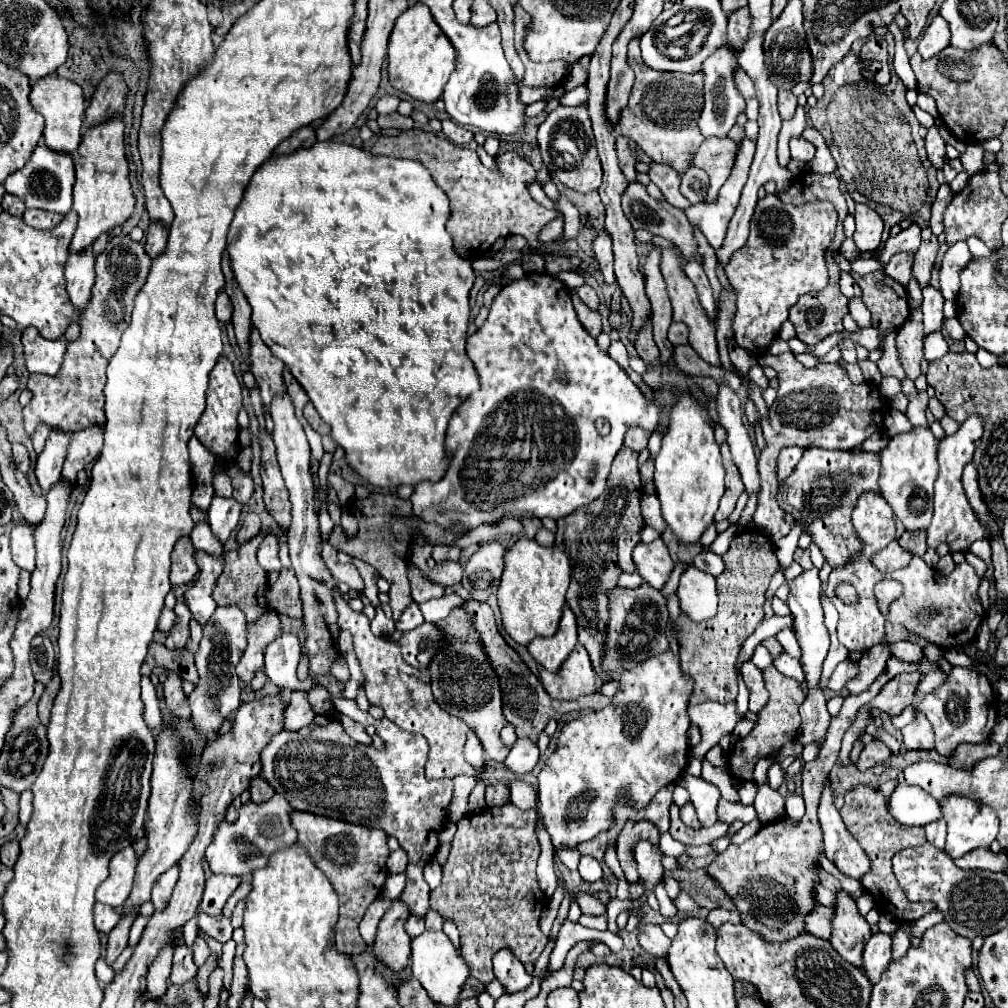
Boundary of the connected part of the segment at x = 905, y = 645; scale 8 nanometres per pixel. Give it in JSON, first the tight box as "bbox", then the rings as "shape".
{"bbox":[889,642,923,664],"shape":[[[895,642],[889,648],[895,658],[909,662],[909,664],[919,664],[923,658],[923,648],[919,648],[917,644],[911,644],[911,642]]]}

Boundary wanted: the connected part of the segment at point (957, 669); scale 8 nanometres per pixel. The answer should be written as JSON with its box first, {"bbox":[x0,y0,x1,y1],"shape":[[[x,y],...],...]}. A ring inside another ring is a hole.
{"bbox":[915,666,997,758],"shape":[[[953,666],[947,680],[939,688],[929,694],[917,696],[915,708],[923,712],[933,724],[935,750],[945,758],[951,756],[955,746],[961,742],[979,744],[989,740],[993,724],[997,720],[997,698],[987,676],[961,666]]]}

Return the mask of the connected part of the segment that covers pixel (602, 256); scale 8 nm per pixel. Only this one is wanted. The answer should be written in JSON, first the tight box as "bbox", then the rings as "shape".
{"bbox":[593,230,615,284],"shape":[[[601,230],[595,240],[593,240],[593,252],[595,252],[595,258],[599,262],[599,268],[603,272],[603,278],[607,284],[615,282],[615,276],[613,276],[613,244],[611,244],[611,236],[607,230]]]}

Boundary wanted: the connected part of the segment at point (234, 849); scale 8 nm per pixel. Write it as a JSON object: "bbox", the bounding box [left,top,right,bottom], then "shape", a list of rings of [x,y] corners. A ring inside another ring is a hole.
{"bbox":[205,794,297,878],"shape":[[[275,794],[263,804],[243,804],[239,810],[239,820],[235,824],[223,820],[223,824],[219,824],[219,832],[215,832],[215,840],[205,852],[205,860],[209,862],[211,872],[247,878],[255,868],[263,868],[271,852],[277,852],[279,848],[289,846],[297,840],[297,832],[291,826],[291,812],[291,804],[281,794]]]}

